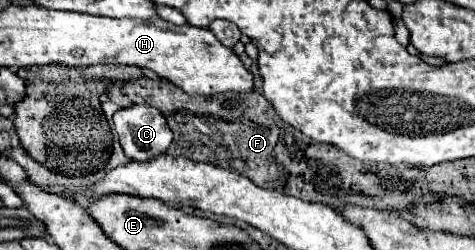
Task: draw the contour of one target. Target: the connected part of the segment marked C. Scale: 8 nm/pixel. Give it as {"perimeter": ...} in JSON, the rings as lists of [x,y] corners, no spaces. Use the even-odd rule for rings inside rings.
{"perimeter":[[[151,105],[119,109],[113,115],[113,123],[125,155],[133,161],[153,159],[153,155],[165,153],[173,139],[167,119]]]}

